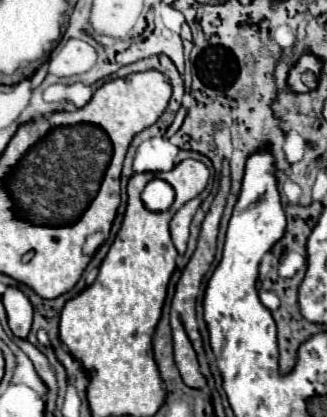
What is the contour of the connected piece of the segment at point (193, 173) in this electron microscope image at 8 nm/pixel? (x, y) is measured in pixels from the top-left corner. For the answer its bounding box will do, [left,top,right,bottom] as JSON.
[160,159,208,193]

